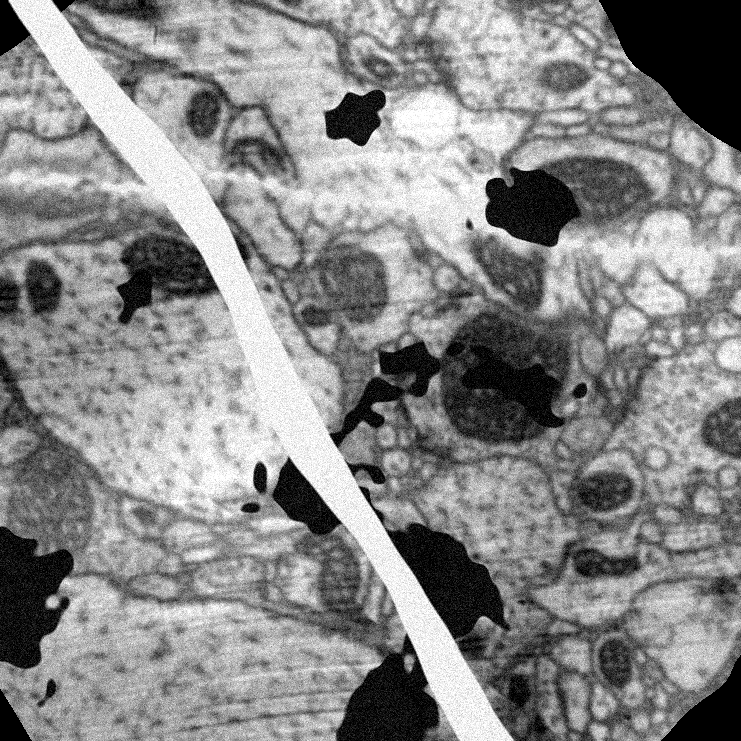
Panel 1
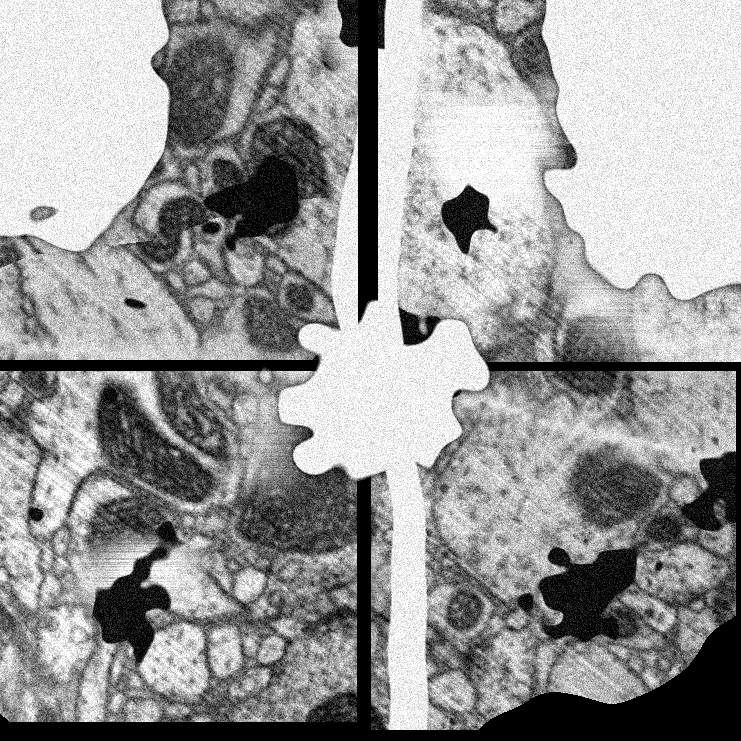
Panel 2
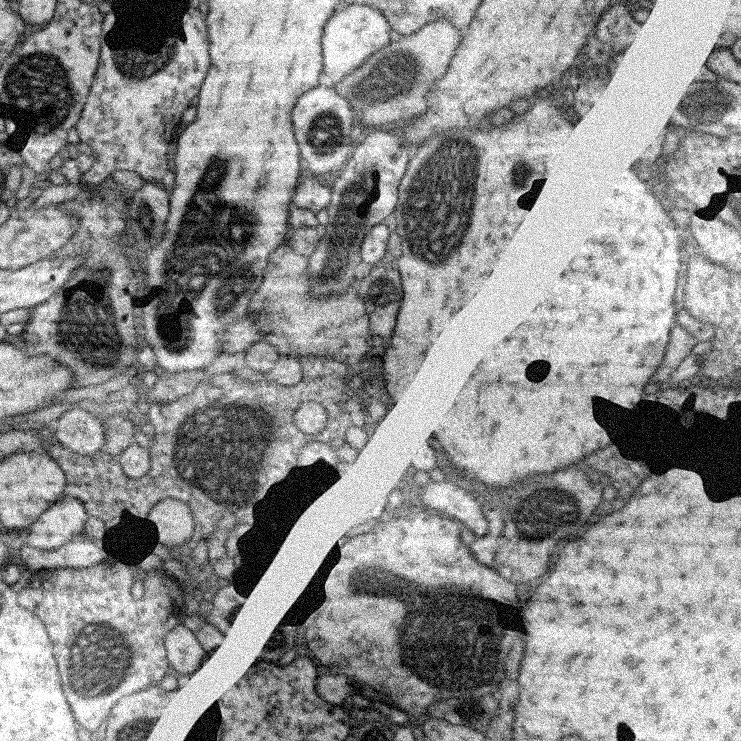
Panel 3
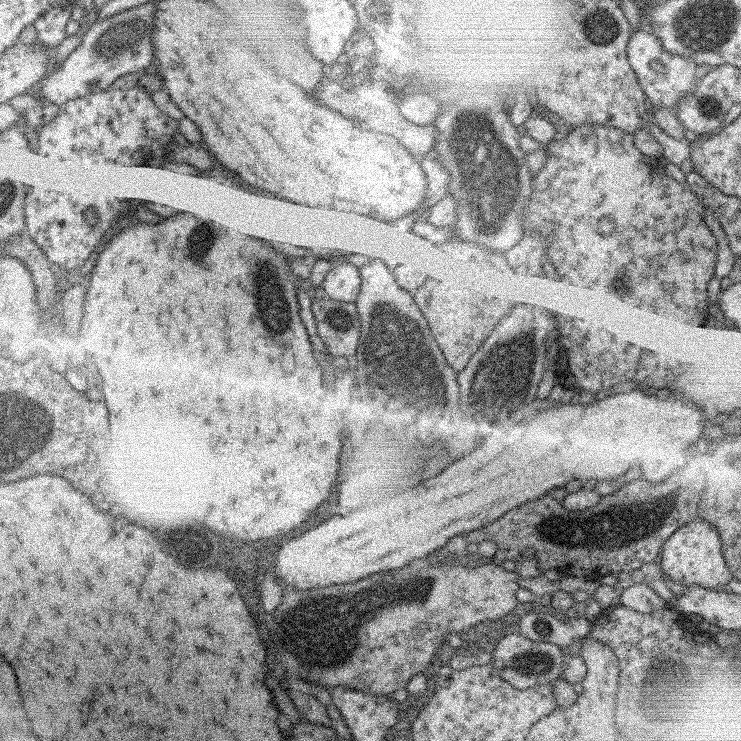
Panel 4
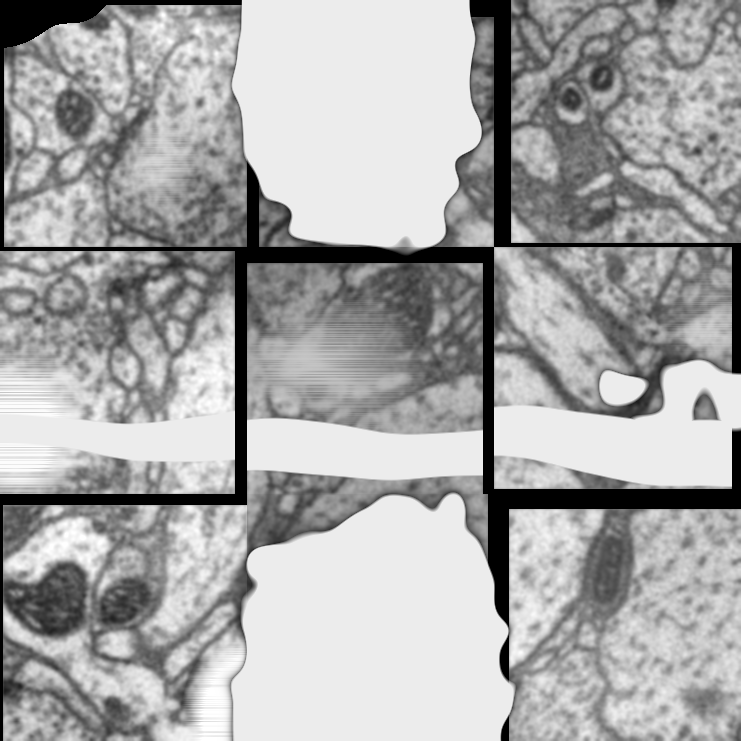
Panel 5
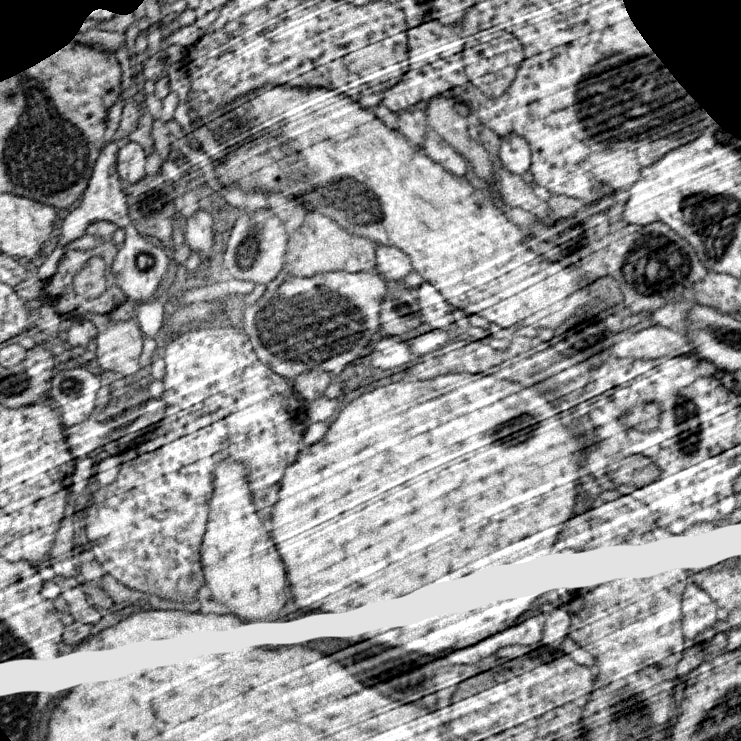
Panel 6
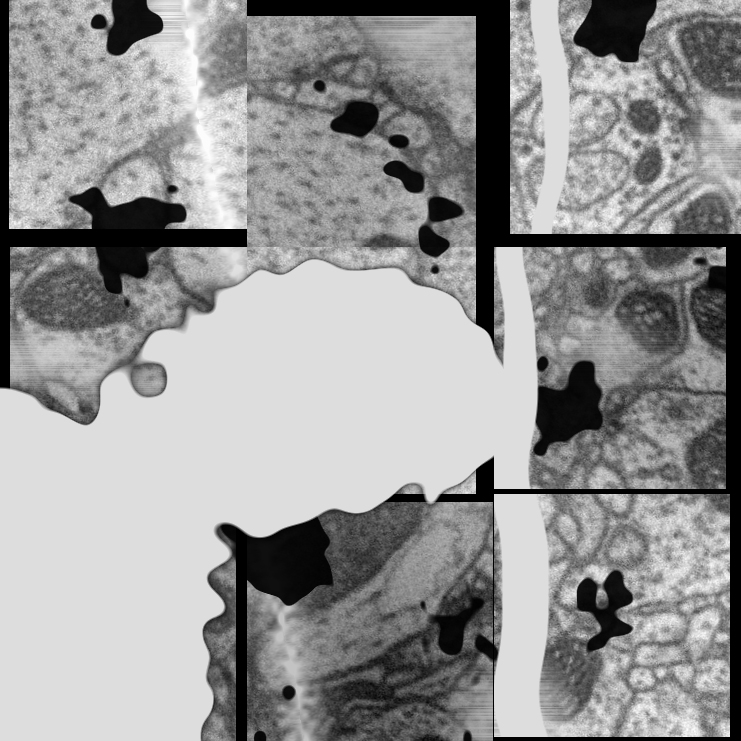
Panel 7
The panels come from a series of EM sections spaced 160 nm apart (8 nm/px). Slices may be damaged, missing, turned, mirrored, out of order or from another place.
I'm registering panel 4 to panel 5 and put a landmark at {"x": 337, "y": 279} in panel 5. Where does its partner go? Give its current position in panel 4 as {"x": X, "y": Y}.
{"x": 462, "y": 372}

